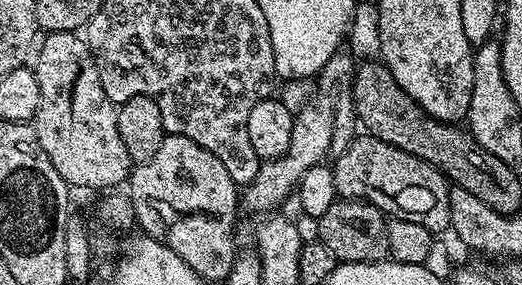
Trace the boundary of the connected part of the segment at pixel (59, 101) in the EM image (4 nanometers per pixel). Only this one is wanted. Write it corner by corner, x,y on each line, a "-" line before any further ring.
48,32
42,37
34,60
39,105
35,111
33,127
37,142
41,142
41,150
45,150
45,154
49,154
49,162
53,162
53,170
57,170
57,174
61,174
61,178
72,189
118,189
118,184
130,177
133,161
129,158
129,150
125,150
125,142
121,142
121,130
117,130
118,107
107,97
101,86
99,71
86,39
73,32

